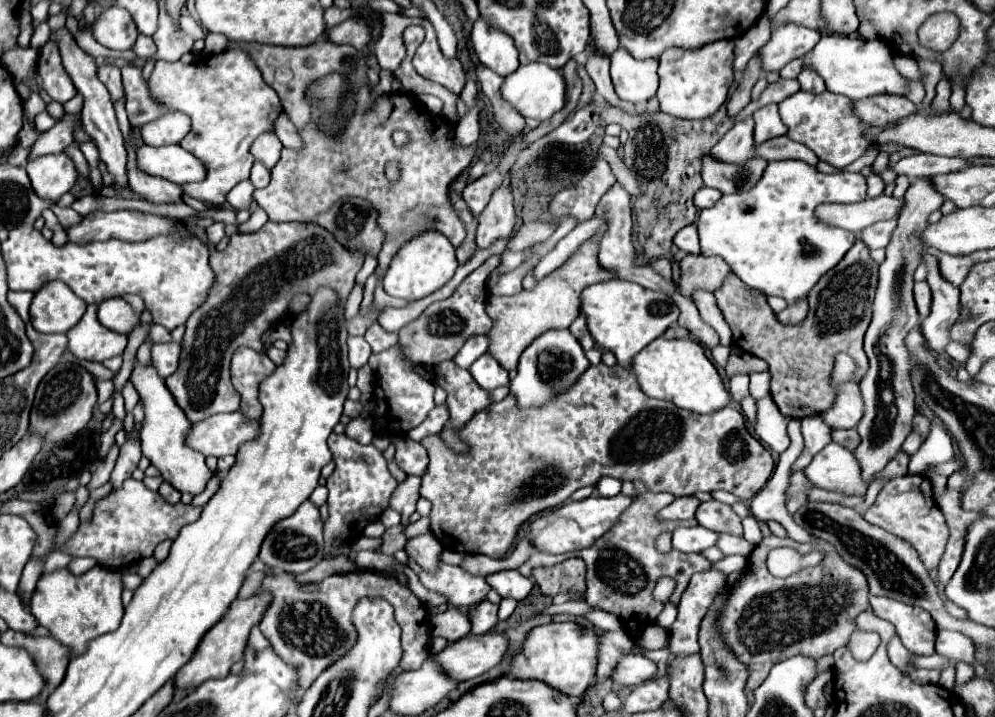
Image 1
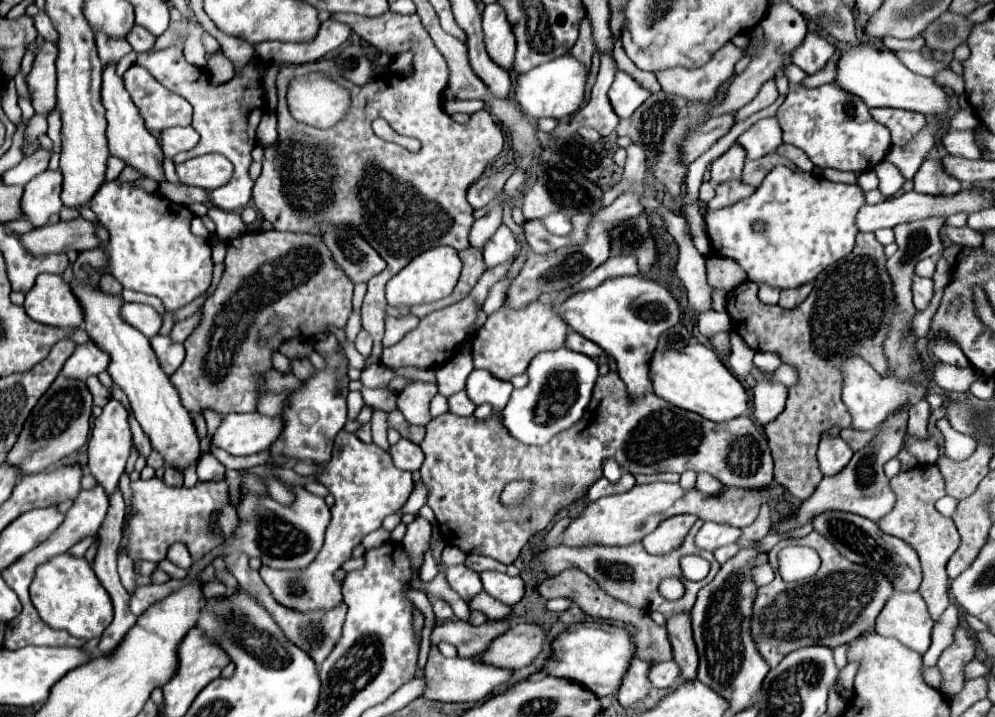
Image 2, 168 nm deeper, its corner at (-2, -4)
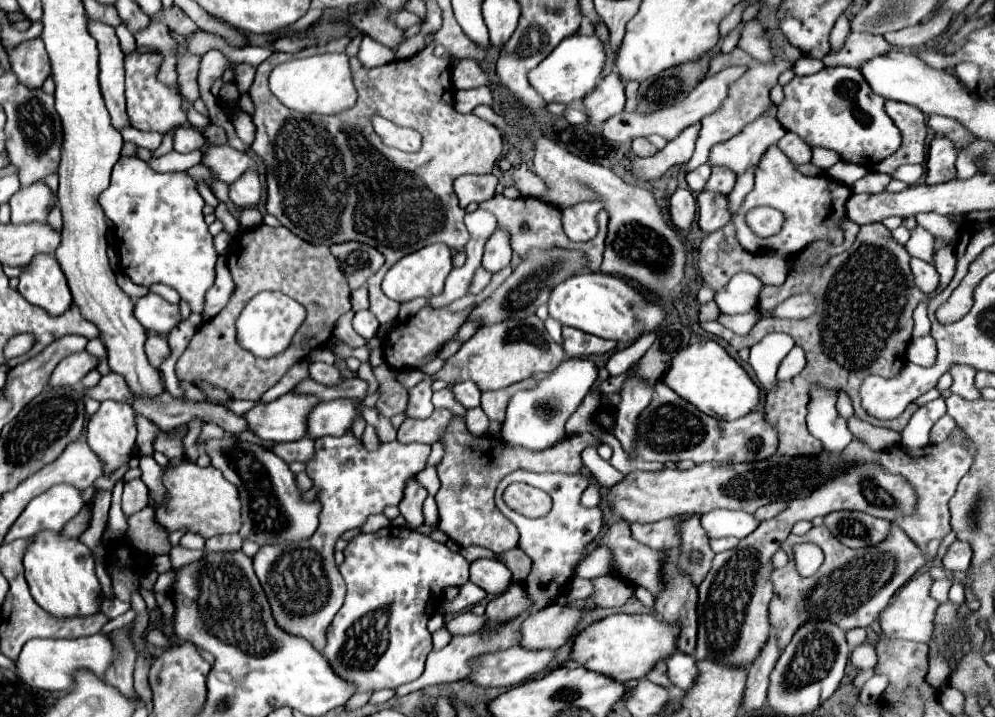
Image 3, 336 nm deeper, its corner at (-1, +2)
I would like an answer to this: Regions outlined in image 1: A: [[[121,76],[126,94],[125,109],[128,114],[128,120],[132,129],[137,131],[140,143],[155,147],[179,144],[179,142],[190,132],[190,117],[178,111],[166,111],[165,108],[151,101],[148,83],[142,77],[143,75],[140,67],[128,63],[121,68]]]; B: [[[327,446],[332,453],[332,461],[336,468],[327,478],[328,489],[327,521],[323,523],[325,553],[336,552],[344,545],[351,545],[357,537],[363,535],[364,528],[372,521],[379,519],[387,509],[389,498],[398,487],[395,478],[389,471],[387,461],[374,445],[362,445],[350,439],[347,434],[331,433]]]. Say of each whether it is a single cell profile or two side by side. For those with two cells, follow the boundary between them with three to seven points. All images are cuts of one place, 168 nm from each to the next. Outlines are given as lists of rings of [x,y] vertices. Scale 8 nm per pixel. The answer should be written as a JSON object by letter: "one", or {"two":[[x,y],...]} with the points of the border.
{"A":{"two":[[167,112],[144,123],[136,130]]},"B":"one"}

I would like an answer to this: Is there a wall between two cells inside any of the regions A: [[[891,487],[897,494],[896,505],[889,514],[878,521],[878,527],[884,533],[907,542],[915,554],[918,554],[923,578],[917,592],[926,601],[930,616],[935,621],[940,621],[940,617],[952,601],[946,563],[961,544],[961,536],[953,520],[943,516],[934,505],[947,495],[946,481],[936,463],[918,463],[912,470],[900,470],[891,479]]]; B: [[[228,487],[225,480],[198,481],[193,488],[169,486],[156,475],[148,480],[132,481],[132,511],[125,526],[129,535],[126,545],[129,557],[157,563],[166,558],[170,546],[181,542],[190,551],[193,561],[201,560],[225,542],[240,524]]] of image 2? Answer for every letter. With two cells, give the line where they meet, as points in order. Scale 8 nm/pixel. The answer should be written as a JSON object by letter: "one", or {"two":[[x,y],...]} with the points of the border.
{"A":"one","B":"one"}

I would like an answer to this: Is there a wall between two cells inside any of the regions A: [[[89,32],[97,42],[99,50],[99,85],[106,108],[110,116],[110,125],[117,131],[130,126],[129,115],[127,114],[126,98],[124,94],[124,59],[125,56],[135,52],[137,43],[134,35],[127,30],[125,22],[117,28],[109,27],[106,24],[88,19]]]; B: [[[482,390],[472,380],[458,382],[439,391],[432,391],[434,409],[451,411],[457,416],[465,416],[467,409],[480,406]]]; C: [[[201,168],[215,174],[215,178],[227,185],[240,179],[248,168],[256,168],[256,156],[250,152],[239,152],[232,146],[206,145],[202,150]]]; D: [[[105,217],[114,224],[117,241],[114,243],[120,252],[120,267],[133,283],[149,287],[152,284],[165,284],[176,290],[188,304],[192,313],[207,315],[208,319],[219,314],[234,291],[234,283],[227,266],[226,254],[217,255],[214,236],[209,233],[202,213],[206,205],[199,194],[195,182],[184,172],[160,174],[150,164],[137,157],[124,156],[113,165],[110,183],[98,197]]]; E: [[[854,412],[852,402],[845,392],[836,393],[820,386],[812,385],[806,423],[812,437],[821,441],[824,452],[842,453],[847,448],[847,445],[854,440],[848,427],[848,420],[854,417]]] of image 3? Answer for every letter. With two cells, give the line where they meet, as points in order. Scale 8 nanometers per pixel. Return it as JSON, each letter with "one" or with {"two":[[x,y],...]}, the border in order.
{"A":{"two":[[114,29],[114,33],[119,41],[120,50],[125,55]]},"B":{"two":[[450,387],[453,396],[466,409]]},"C":"one","D":{"two":[[218,255],[214,265],[214,279],[203,297],[202,313]]},"E":{"two":[[837,393],[835,409],[847,421]]}}

